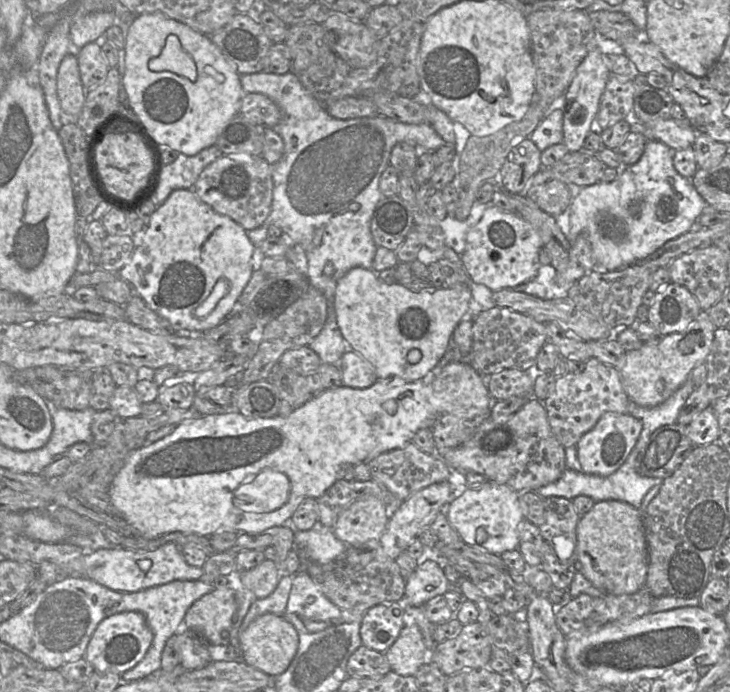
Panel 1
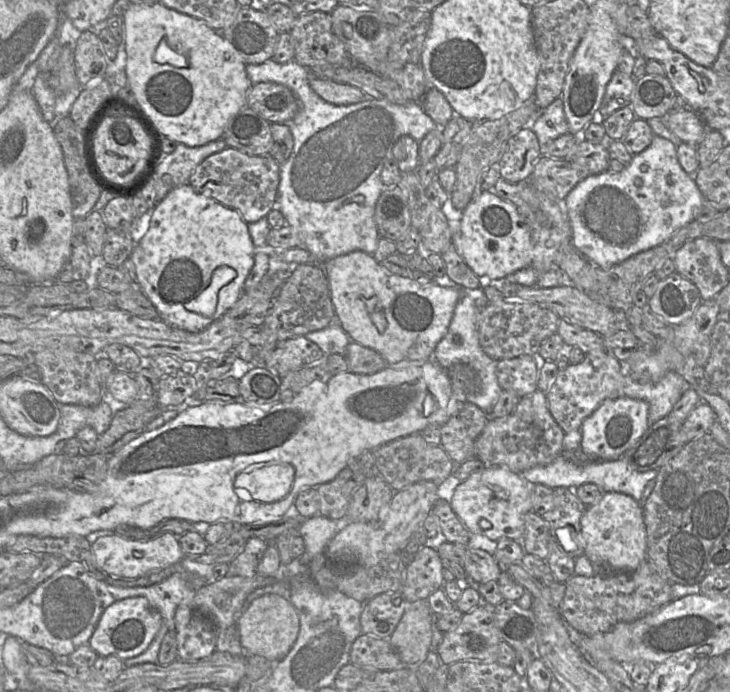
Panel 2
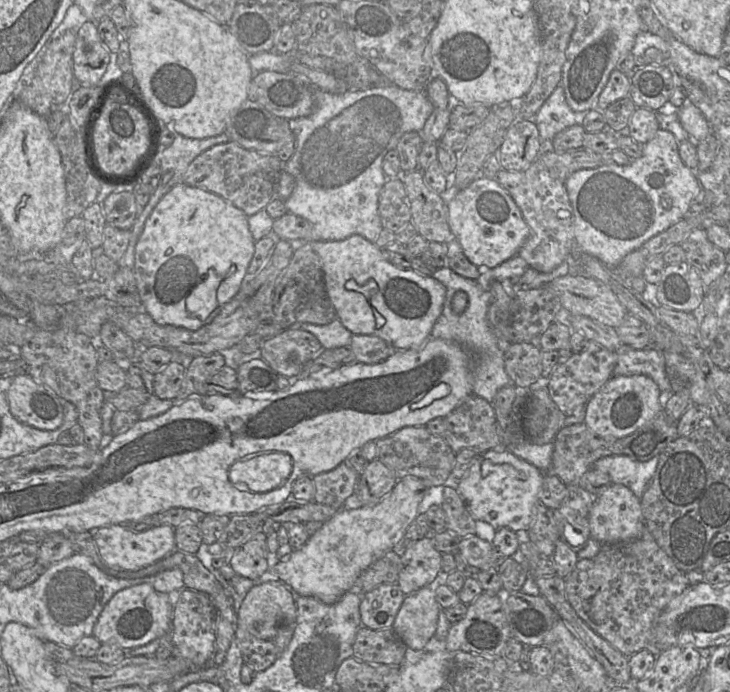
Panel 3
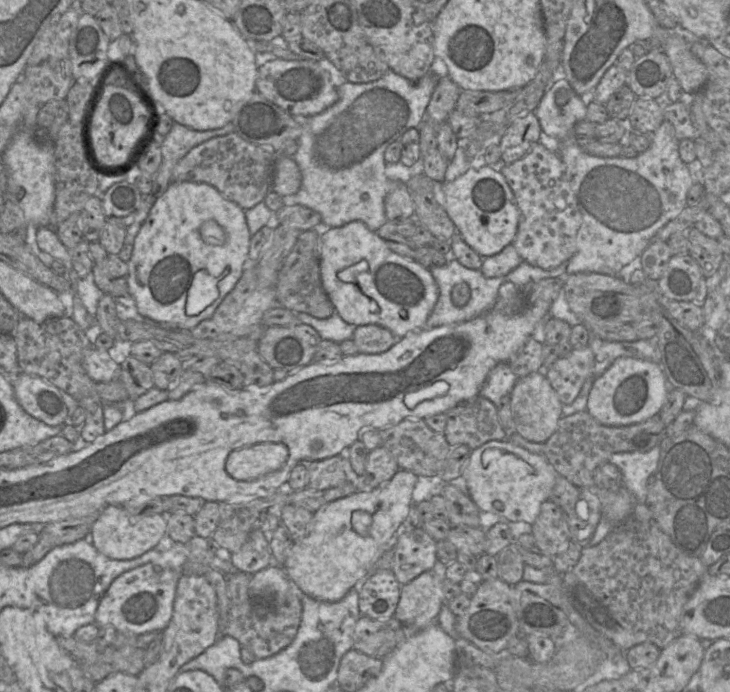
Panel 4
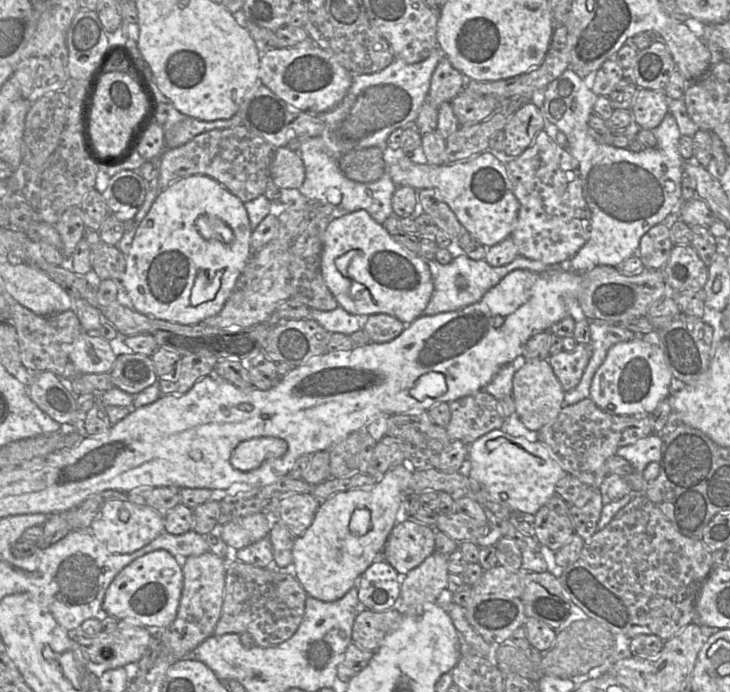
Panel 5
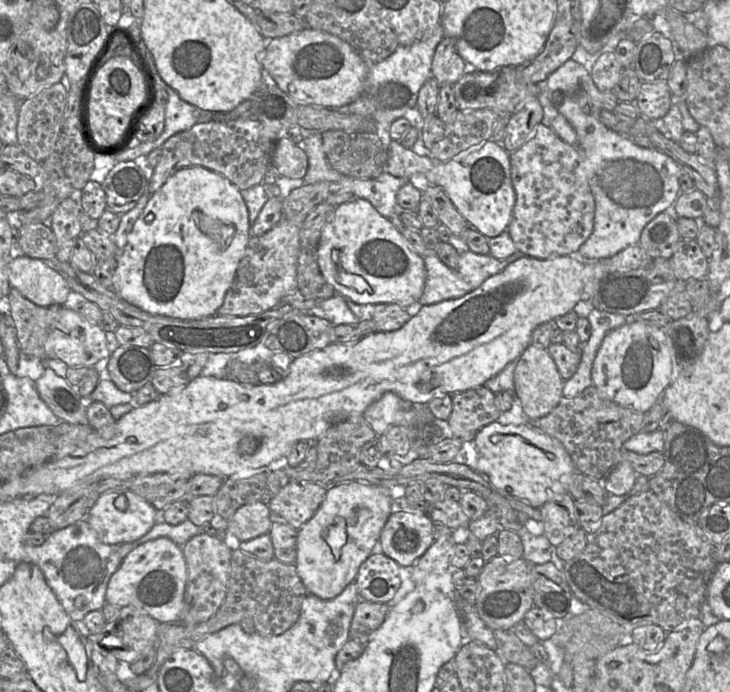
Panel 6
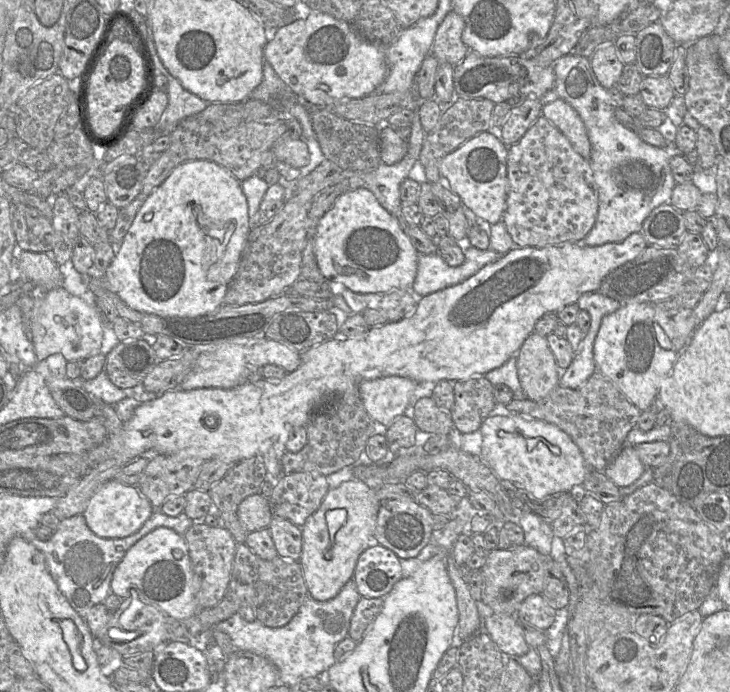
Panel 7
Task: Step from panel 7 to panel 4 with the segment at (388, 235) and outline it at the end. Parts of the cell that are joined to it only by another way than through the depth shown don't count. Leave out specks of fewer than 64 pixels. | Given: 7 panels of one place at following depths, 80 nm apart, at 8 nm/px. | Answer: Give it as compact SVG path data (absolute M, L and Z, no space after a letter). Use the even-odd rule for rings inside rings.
M361 221L341 227L322 228L320 266L323 286L339 316L355 327L376 324L390 330L397 338L425 328L439 289L430 271L414 259L393 252L378 233L370 231Z

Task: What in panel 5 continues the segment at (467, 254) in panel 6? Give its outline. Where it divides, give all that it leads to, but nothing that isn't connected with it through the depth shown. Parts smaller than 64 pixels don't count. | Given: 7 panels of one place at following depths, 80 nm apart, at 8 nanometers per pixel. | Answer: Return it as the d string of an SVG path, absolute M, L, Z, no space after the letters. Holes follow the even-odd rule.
M455 253L452 261L447 265L440 264L436 259L427 262L434 284L431 299L425 308L424 315L435 315L442 312L459 310L467 305L478 302L484 294L494 287L509 272L515 269L523 269L531 272L541 273L554 268L567 268L567 264L562 266L548 266L540 261L525 258L520 254L510 263L492 267L485 259L472 260L463 253ZM459 284L466 284L466 288L459 288Z

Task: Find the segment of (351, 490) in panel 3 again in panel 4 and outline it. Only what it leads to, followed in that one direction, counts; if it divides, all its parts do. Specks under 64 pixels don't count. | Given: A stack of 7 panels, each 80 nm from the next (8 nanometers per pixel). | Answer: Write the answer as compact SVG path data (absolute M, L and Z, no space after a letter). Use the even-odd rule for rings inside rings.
M342 455L307 463L309 470L308 488L326 490L337 487L349 480L344 470Z

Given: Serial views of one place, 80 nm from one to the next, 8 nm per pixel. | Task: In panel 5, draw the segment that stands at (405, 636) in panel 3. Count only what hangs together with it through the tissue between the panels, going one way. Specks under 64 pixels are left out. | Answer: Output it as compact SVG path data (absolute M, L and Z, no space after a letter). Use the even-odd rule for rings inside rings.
M436 551L419 566L401 577L400 595L396 608L403 615L415 615L426 603L435 603L447 587L448 556Z

